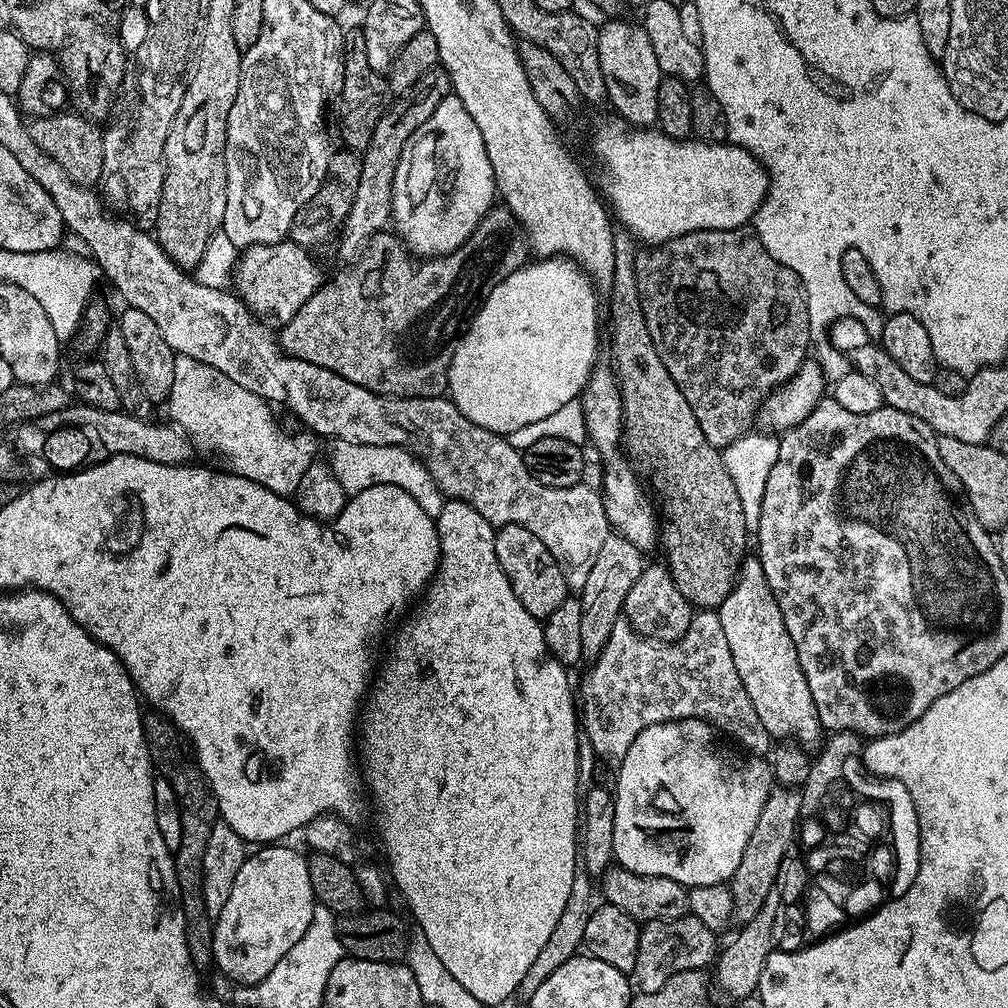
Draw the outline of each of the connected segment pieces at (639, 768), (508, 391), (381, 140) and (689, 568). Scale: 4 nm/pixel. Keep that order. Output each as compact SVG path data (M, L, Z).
M671 720L646 726L630 742L630 750L618 762L620 773L614 783L614 860L619 867L643 876L670 878L687 889L731 881L774 781L767 759L727 748L719 739L717 729L705 720Z
M562 256L537 259L507 276L493 290L490 298L486 298L486 302L480 308L480 313L476 315L474 322L469 326L468 333L458 342L458 346L454 350L454 358L450 362L450 370L448 371L447 395L456 405L456 409L467 420L486 430L507 434L514 430L522 430L522 426L530 426L530 422L538 422L542 418L547 418L549 414L556 413L561 406L566 406L566 402L577 399L583 393L584 387L588 385L588 380L592 377L598 364L596 355L600 352L600 310L602 314L602 304L600 306L596 301L596 292L598 293L598 288L592 277L588 273L582 272L579 264Z
M437 66L431 68L409 92L403 93L389 107L388 112L374 128L370 142L364 148L360 161L362 162L362 179L358 181L358 190L354 197L354 206L350 206L350 214L344 219L344 226L338 233L340 240L340 256L344 262L357 260L364 253L364 247L374 238L374 234L385 231L392 219L392 187L394 173L398 170L398 162L402 162L402 150L410 142L410 138L438 110L438 106L450 95L448 73Z
M627 230L613 231L614 240L614 278L612 279L612 287L610 295L612 302L607 304L606 310L612 314L612 361L611 367L614 369L616 378L616 387L620 390L620 409L624 415L622 421L622 444L626 449L627 455L630 457L631 463L637 469L649 468L652 471L652 484L656 488L660 488L660 500L664 503L664 512L662 508L662 523L658 528L658 540L664 544L664 556L666 566L672 571L674 582L678 586L678 590L682 590L682 594L690 601L697 609L700 610L716 610L726 598L726 594L730 594L730 590L736 585L736 581L740 575L740 564L746 559L744 547L747 546L748 540L750 544L750 534L746 530L746 521L743 518L742 505L738 496L738 490L735 489L734 483L730 475L726 472L726 466L723 465L721 449L714 447L710 442L706 442L706 434L702 434L702 426L698 426L698 418L694 418L694 410L690 410L690 402L686 402L686 394L682 394L682 390L678 390L678 382L674 382L674 378L670 378L670 370L666 370L666 366L662 366L662 358L658 358L658 350L654 350L654 342L650 338L650 330L646 330L646 314L642 314L642 302L638 294L638 278L636 277L636 254L638 251L638 241L631 232Z

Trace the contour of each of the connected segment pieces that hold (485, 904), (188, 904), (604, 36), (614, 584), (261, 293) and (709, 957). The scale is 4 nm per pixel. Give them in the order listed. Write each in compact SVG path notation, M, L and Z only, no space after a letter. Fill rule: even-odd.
M449 499L441 503L440 515L435 521L440 539L440 567L423 593L424 605L413 614L412 620L397 630L388 648L384 669L381 672L379 669L378 679L363 705L358 720L358 756L362 761L362 780L367 795L371 803L372 800L376 803L376 828L380 831L381 842L388 847L386 868L395 891L396 888L400 891L405 906L412 911L420 927L419 935L428 941L430 950L438 954L442 966L446 966L446 970L450 970L457 982L474 994L482 1006L488 1006L500 1004L519 993L526 970L530 970L534 958L538 958L542 946L546 946L554 926L558 926L558 918L562 918L562 910L566 910L566 902L570 902L570 890L578 867L578 821L582 816L582 804L578 799L582 788L578 774L582 762L578 754L582 728L578 723L574 684L568 681L569 669L550 654L543 623L518 602L518 594L514 594L498 562L498 554L494 554L494 525L486 522L474 506Z
M160 714L144 716L144 737L148 753L152 759L153 769L159 779L168 780L174 790L174 798L178 798L178 806L182 814L182 842L175 849L176 877L180 887L180 896L184 899L184 917L186 918L186 946L190 950L190 958L197 969L204 970L212 959L212 930L213 917L209 916L202 896L202 882L204 881L204 855L206 842L210 842L210 830L218 823L218 809L216 795L210 782L200 769L183 732L171 720Z
M609 19L608 25L599 29L598 62L602 62L602 74L608 91L606 100L609 105L612 103L616 107L615 115L627 124L652 126L657 123L658 86L662 73L644 27L624 19Z
M609 534L606 542L602 542L602 551L586 577L586 586L578 593L582 606L582 657L594 658L606 646L606 638L610 638L610 630L621 617L626 594L630 594L630 586L638 582L638 574L646 567L645 553L640 551L634 542L630 542L619 534Z
M285 238L278 244L259 244L243 249L236 261L234 292L243 300L257 320L269 326L282 326L306 306L306 302L320 289L326 273L320 269L309 249Z
M690 914L673 920L650 920L641 927L634 984L639 991L653 992L682 970L707 969L717 959L717 933ZM708 964L708 965L707 965ZM636 979L636 980L635 980Z

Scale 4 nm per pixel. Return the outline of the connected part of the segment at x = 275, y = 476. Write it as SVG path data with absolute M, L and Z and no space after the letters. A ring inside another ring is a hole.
M177 356L174 362L174 386L166 407L171 423L179 428L197 449L205 448L225 460L227 471L250 478L274 494L291 497L302 482L302 474L314 463L313 437L291 436L276 425L269 401L238 386L226 374L194 358ZM312 439L312 440L311 440ZM200 447L200 448L199 448Z

